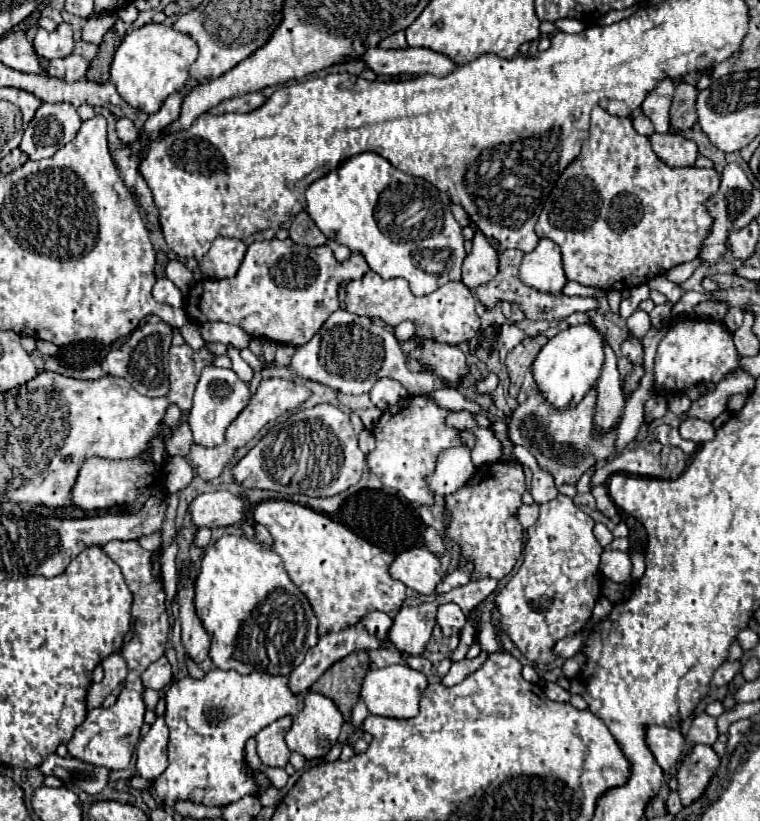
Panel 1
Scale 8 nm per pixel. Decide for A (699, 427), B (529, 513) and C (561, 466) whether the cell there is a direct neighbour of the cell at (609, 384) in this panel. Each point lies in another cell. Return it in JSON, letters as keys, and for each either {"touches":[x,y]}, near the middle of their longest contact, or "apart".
{"A":"apart","B":"apart","C":{"touches":[594,414]}}

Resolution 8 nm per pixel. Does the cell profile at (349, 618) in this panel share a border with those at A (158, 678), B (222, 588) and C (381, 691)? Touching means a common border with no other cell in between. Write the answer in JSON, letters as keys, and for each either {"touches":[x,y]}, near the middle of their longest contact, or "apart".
{"A":"apart","B":{"touches":[294,582]},"C":"apart"}

